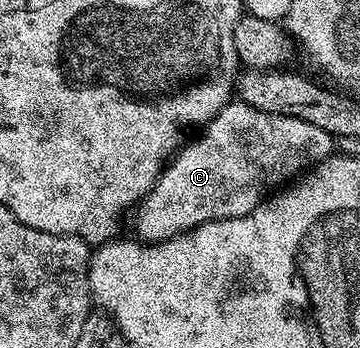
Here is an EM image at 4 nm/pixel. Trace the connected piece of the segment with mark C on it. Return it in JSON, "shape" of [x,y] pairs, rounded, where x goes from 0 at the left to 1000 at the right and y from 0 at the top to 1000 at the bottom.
{"shape":[[[667,287],[614,313],[564,382],[561,397],[506,417],[478,445],[419,555],[378,595],[378,681],[389,693],[450,695],[578,638],[686,621],[750,552],[789,537],[931,431],[928,388],[897,368],[828,339],[742,333]]]}

